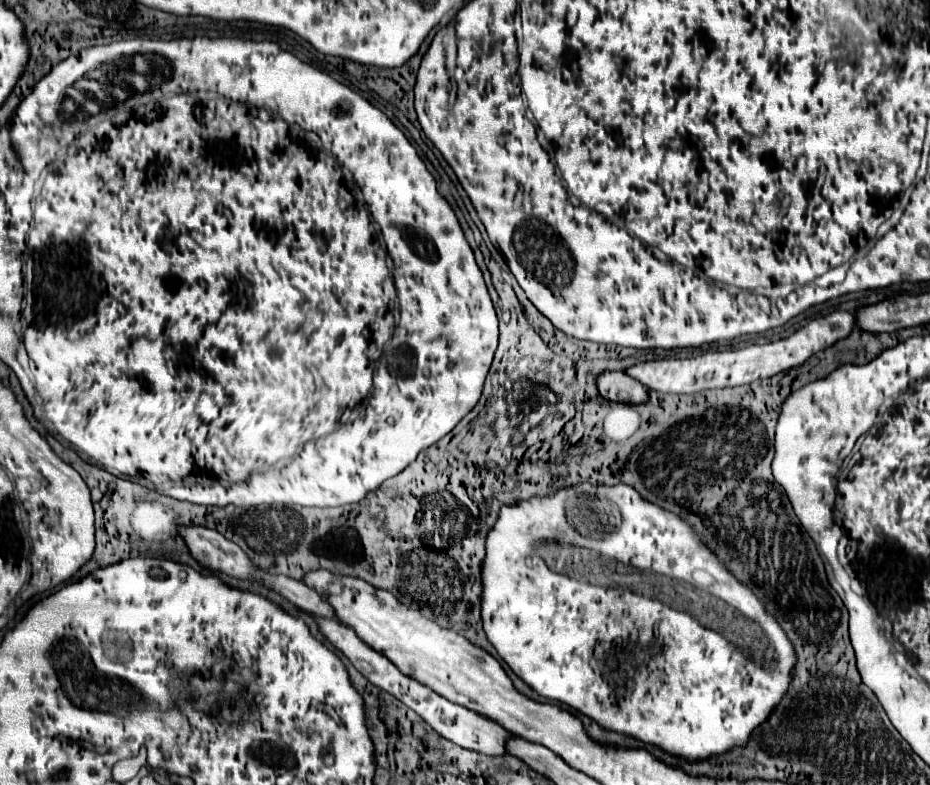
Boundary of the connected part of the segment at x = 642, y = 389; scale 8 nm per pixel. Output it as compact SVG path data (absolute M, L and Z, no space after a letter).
M603 372L597 378L597 388L603 398L623 404L645 404L651 394L645 384L629 378L625 372Z

